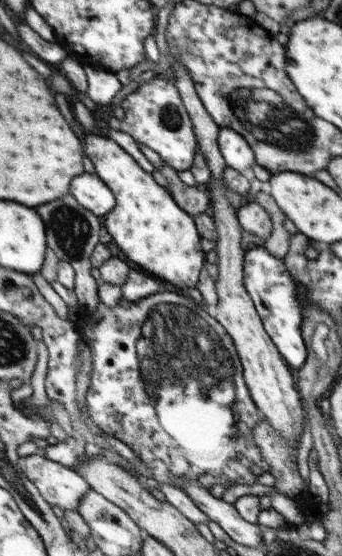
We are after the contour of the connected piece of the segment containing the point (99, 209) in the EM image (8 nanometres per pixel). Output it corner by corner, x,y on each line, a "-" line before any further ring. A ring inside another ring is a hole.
83,173
75,177
75,185
71,185
71,193
77,197
79,205
97,217
109,213
116,204
111,189
99,176
92,173

